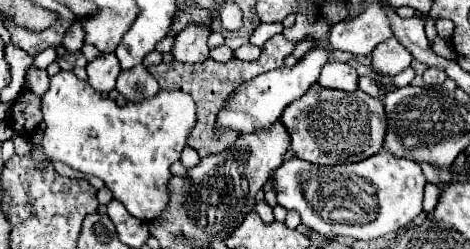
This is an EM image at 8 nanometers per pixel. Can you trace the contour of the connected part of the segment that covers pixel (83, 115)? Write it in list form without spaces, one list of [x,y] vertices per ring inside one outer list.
[[[59,71],[51,77],[51,85],[43,95],[41,111],[45,121],[45,135],[33,147],[31,155],[37,163],[43,163],[47,159],[59,159],[75,171],[99,177],[113,193],[113,197],[121,201],[125,209],[141,221],[153,221],[167,209],[167,185],[173,177],[171,165],[179,161],[181,151],[187,145],[187,137],[197,123],[197,107],[189,93],[179,89],[159,89],[159,93],[151,99],[143,99],[139,103],[127,101],[123,107],[119,107],[115,99],[101,97],[87,81],[77,79],[71,71]]]

